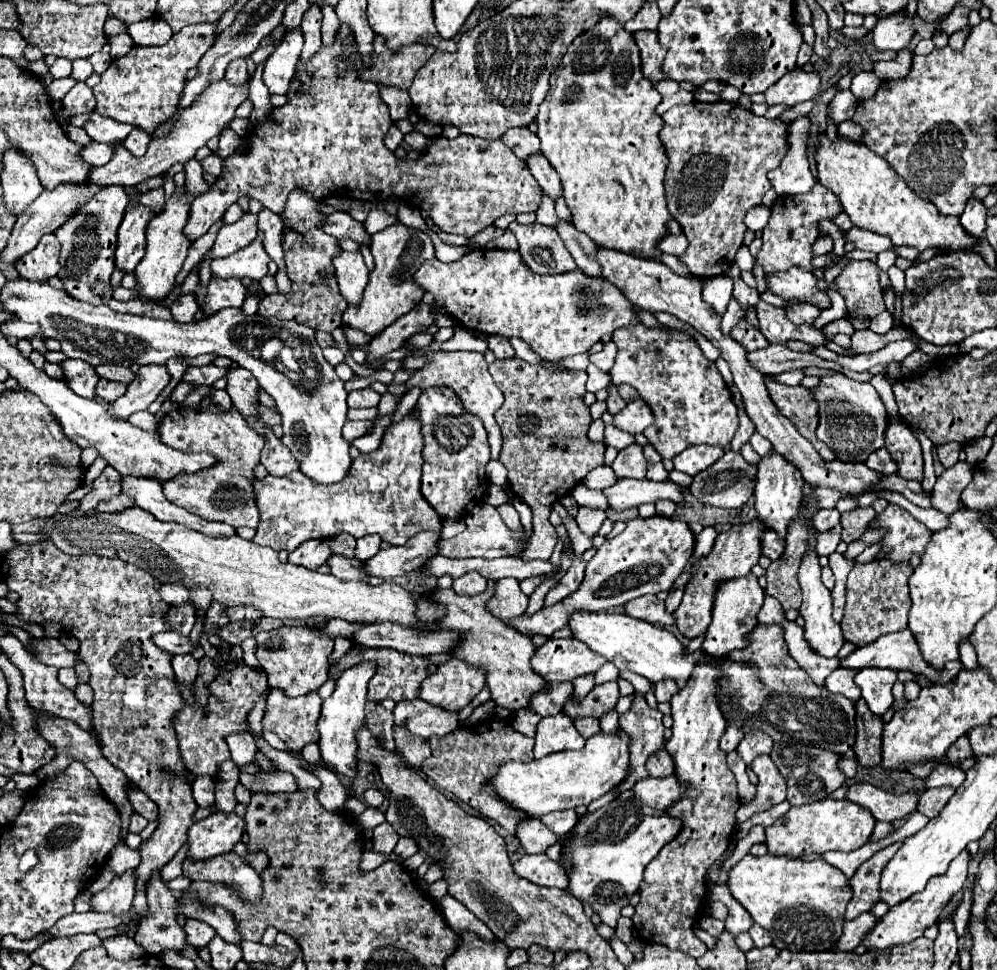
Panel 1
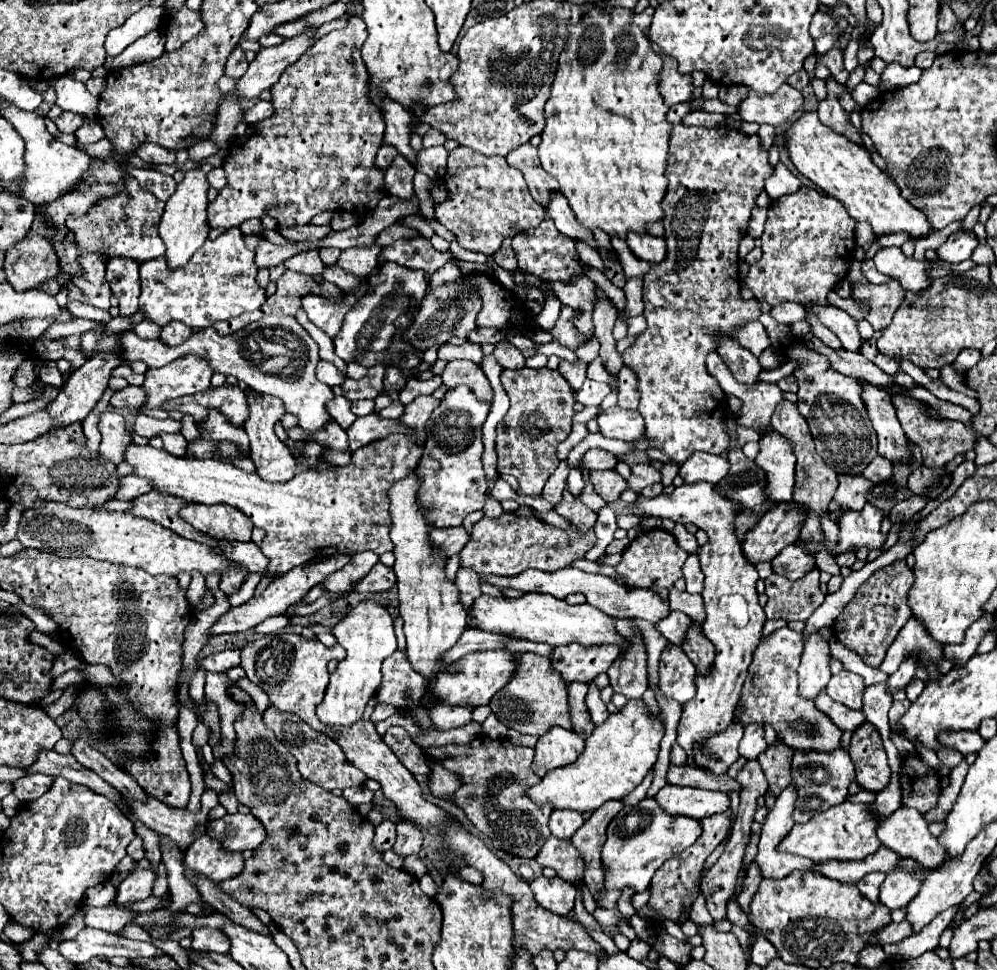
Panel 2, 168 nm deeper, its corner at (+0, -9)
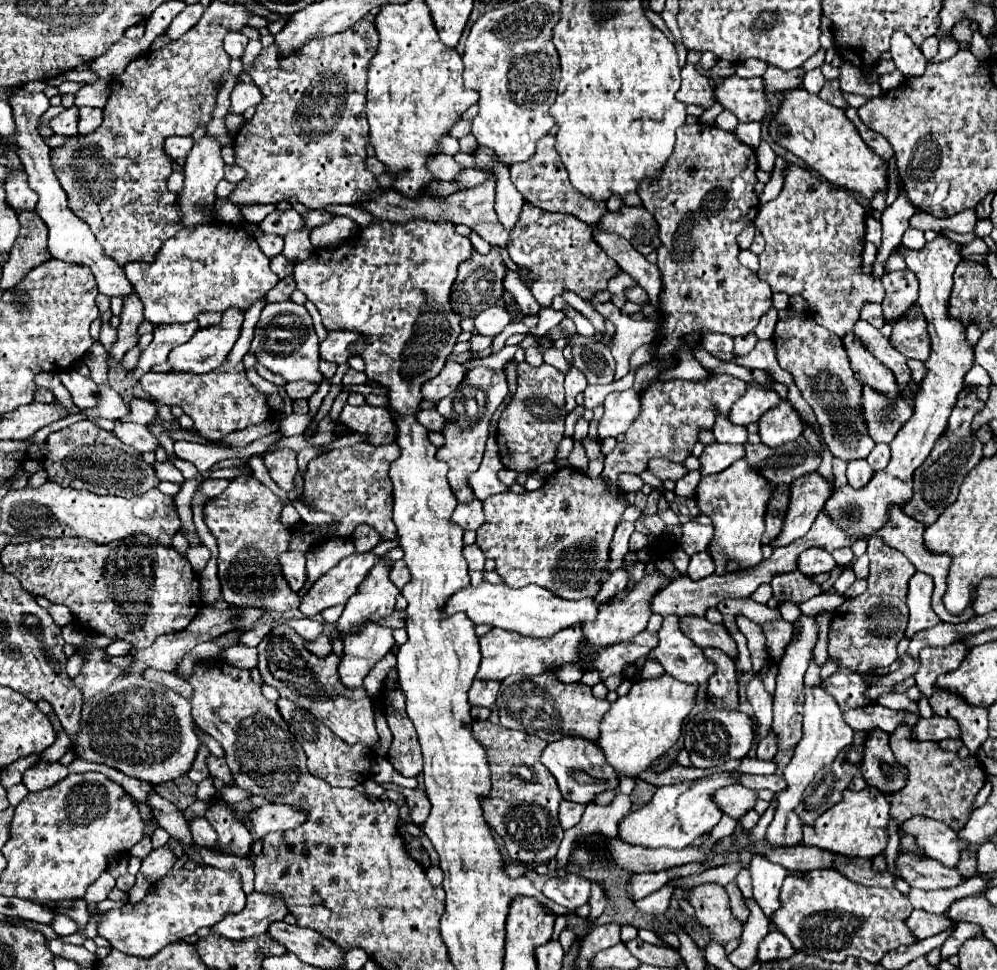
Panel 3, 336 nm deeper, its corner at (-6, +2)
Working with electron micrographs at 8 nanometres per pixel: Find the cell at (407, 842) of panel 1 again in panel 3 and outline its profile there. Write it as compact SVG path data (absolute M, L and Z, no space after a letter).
M385 784L383 788L385 790L397 790L397 792L401 792L405 796L405 800L407 800L407 806L411 808L409 810L411 812L411 820L417 826L421 826L425 822L425 818L429 816L429 810L431 810L431 802L429 802L425 790L421 790L421 788L407 790L407 788L401 788L401 786L395 786L395 784Z

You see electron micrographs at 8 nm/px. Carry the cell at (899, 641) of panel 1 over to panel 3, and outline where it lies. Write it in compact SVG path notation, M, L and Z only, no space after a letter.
M913 574L909 580L909 592L907 592L907 606L909 606L909 626L907 636L913 636L913 632L931 628L939 624L941 620L931 610L931 594L933 594L933 578L929 574Z

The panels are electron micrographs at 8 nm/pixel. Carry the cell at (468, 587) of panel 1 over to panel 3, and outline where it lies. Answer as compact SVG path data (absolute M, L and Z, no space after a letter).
M477 544L465 546L463 548L463 556L469 564L469 576L471 576L471 584L477 586L483 582L483 564L485 564L485 556L481 552L481 548Z

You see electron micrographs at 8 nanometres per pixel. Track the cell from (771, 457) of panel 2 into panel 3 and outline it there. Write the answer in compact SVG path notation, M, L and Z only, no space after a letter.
M781 400L773 410L767 410L763 418L759 418L759 436L767 446L779 446L787 440L797 440L803 432L803 422L795 408Z

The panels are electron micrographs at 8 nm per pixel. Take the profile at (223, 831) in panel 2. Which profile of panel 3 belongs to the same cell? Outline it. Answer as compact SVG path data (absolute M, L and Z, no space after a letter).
M267 804L251 814L251 824L257 838L275 830L293 830L307 822L307 810L297 810L287 804Z

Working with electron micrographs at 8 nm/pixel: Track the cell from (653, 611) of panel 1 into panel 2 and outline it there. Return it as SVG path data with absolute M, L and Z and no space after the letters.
M671 611L667 617L663 617L663 621L655 625L655 629L673 645L683 643L687 627L689 627L689 617L681 611Z

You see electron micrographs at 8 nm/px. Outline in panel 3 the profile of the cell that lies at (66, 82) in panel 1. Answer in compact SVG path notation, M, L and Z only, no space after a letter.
M13 88L11 96L9 96L9 106L13 110L13 118L15 118L15 126L17 126L17 130L13 132L13 138L9 138L9 144L17 148L17 156L29 176L29 186L33 186L33 190L39 194L35 212L41 216L41 220L49 228L49 254L63 262L89 266L95 274L101 294L105 294L109 298L129 296L133 292L133 286L129 286L123 266L117 266L117 262L113 262L109 256L103 254L101 244L97 242L97 238L93 236L89 226L69 210L65 190L61 188L61 184L55 178L55 172L51 168L51 158L49 158L51 150L47 148L47 144L43 142L43 138L37 132L37 124L49 108L49 98L45 94L31 94L23 88Z

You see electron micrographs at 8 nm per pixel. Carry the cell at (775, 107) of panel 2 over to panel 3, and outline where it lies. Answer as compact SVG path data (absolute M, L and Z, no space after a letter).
M727 76L715 86L715 96L725 110L739 118L739 122L761 122L765 114L769 114L769 102L765 100L761 78Z

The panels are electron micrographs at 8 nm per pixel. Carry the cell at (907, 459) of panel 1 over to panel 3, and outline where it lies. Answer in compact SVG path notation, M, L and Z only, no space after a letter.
M853 332L845 334L845 338L841 338L845 352L849 356L851 362L851 370L855 372L857 380L861 384L869 384L871 388L883 392L889 400L895 400L899 396L893 372L877 362L877 358L873 358L873 354L869 354L869 350L865 350L865 346L861 346L861 342L857 342L857 336Z

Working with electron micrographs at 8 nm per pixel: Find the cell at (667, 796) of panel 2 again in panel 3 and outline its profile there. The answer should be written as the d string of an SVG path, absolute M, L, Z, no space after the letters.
M741 784L725 786L715 792L715 802L723 810L723 814L729 814L731 818L737 818L737 820L743 814L747 814L749 810L753 810L755 800L757 800L757 792L741 786Z

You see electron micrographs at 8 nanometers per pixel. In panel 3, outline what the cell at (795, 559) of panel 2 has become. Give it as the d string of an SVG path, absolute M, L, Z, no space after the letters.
M809 548L805 550L801 556L799 556L799 562L797 562L797 568L803 572L803 574L821 574L821 572L831 572L835 568L835 560L829 552L825 550L819 550L819 548Z

